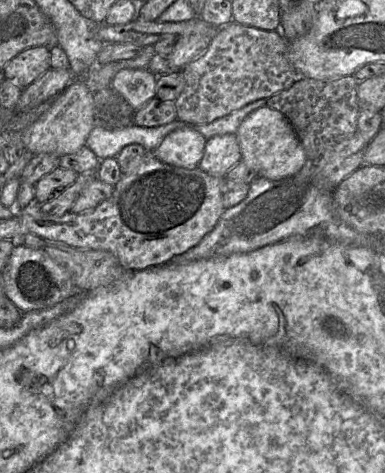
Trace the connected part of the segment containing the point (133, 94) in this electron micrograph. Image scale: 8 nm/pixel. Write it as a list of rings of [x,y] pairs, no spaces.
[[[123,68],[115,75],[111,86],[134,110],[138,110],[156,97],[157,78],[148,69]]]

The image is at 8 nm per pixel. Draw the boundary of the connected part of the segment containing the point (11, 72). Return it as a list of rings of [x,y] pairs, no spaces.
[[[36,46],[27,48],[12,58],[4,66],[3,73],[6,79],[24,88],[50,68],[50,49],[44,46]]]

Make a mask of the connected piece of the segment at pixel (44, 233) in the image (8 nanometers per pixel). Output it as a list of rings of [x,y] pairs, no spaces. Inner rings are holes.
[[[147,151],[145,159],[135,170],[129,174],[122,175],[119,182],[114,186],[111,197],[101,202],[92,210],[87,210],[81,213],[72,213],[71,211],[68,211],[62,216],[45,216],[39,211],[38,205],[32,204],[30,207],[19,210],[18,213],[21,215],[22,222],[27,233],[35,234],[47,240],[59,241],[70,247],[108,251],[113,253],[118,258],[125,270],[143,270],[170,262],[175,256],[178,256],[197,245],[204,238],[204,236],[215,227],[221,215],[225,211],[223,203],[223,186],[225,179],[226,177],[211,175],[203,171],[199,166],[195,168],[183,168],[167,164],[159,160],[154,155],[153,151]]]

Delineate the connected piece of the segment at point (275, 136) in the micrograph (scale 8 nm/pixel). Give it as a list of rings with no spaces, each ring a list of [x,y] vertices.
[[[268,106],[250,113],[240,124],[236,137],[242,154],[241,161],[254,169],[257,176],[285,178],[298,172],[307,161],[305,150],[289,120],[280,111]]]

